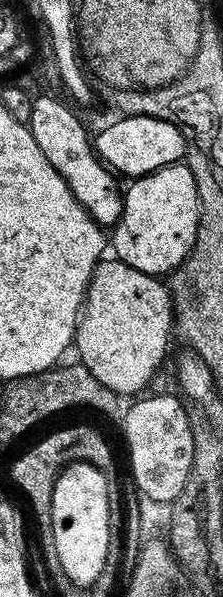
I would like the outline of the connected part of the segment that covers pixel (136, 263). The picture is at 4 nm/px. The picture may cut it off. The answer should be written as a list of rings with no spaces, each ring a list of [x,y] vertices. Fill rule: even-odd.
[[[182,161],[146,175],[138,175],[123,191],[123,213],[111,229],[112,254],[131,269],[158,277],[178,270],[193,252],[201,204],[197,202],[197,186],[192,166]]]

